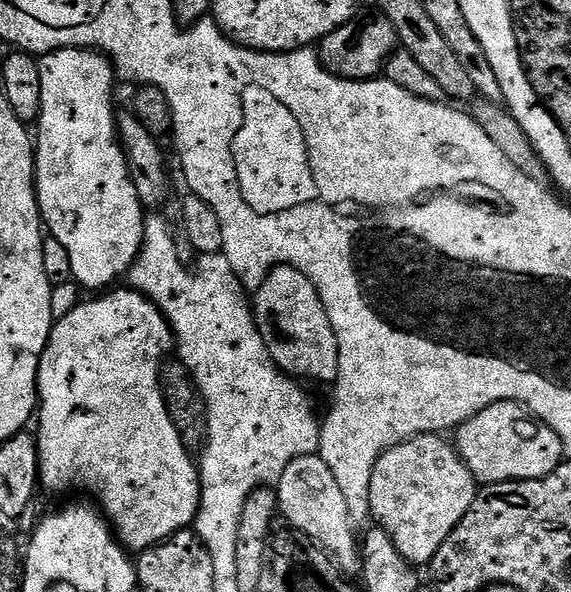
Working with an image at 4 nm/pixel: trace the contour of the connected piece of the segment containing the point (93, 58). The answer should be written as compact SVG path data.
M54 49L52 53L44 53L38 58L39 74L41 75L41 112L37 128L37 144L35 145L35 197L39 200L39 216L43 219L46 232L69 255L71 276L74 284L84 285L91 291L103 291L114 286L118 277L122 278L137 259L139 248L143 246L143 222L145 210L139 202L139 192L131 178L131 166L127 164L127 156L123 154L123 146L119 144L119 135L115 132L116 110L111 110L111 92L117 86L114 68L104 54L93 49Z

